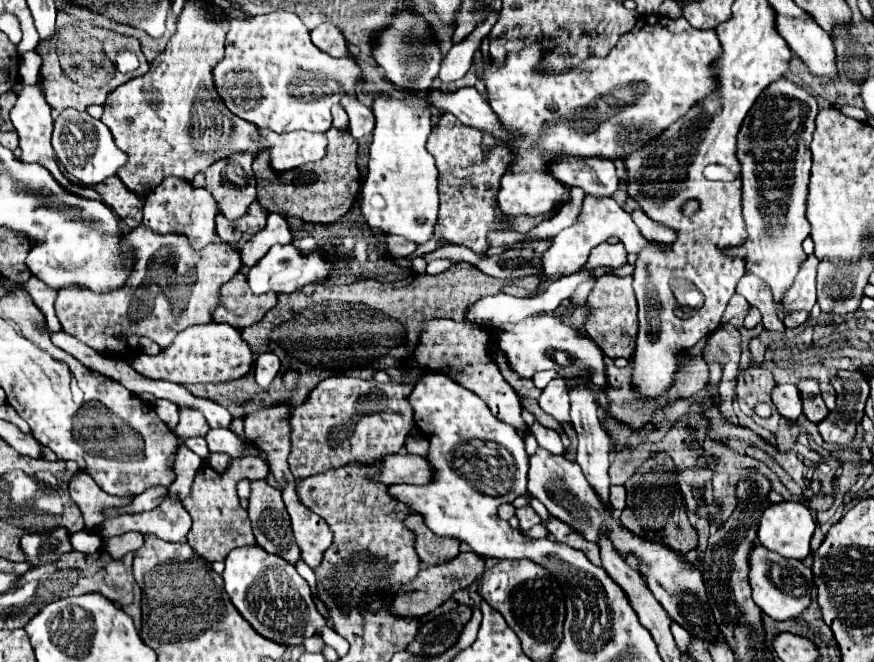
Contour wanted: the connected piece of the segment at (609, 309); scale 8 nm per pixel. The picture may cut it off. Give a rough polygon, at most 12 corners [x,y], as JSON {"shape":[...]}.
{"shape":[[600,276],[588,336],[608,358],[630,358],[638,308],[632,278]]}

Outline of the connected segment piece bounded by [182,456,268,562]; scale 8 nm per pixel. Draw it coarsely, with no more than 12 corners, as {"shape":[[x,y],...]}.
{"shape":[[244,456],[228,474],[202,466],[182,506],[188,544],[208,562],[254,546],[236,484],[262,480],[264,458]]}

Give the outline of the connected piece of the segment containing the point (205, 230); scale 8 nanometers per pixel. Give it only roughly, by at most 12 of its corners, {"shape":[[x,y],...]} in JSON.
{"shape":[[170,176],[146,196],[144,226],[204,248],[216,200]]}

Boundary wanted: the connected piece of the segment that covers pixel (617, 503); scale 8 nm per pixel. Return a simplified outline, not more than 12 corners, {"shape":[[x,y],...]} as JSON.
{"shape":[[610,486],[610,504],[616,512],[626,506],[626,488]]}

